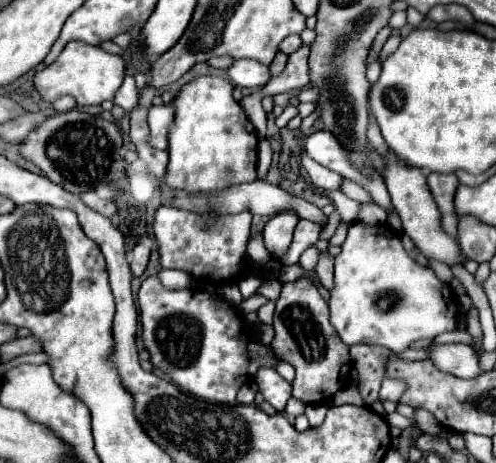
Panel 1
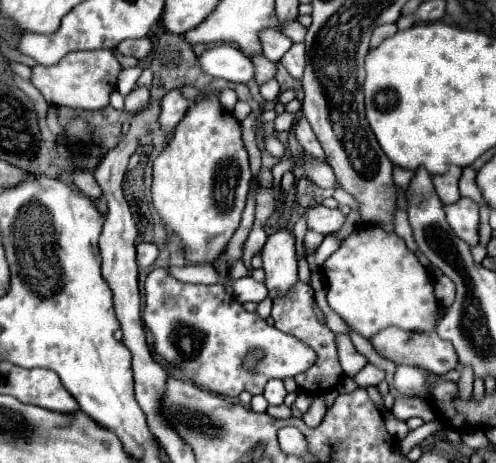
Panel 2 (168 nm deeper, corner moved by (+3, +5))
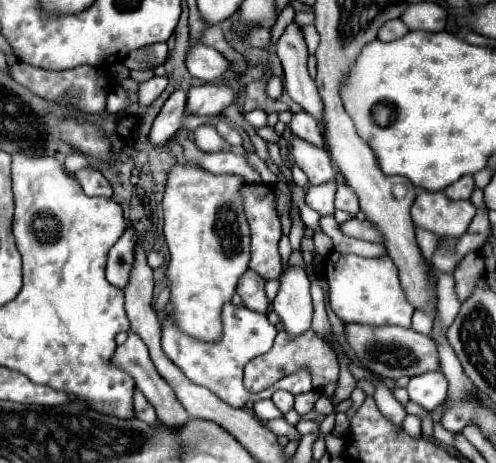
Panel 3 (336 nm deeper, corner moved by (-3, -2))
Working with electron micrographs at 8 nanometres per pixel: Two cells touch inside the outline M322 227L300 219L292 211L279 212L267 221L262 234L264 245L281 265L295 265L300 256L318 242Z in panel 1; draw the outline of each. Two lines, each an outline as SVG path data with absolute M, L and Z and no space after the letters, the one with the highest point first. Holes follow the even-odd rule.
M292 211L279 212L267 221L262 234L264 245L275 260L279 260L291 246L293 232L300 217Z
M300 219L295 226L291 246L278 260L281 265L295 265L298 263L300 256L318 242L322 227L308 219Z

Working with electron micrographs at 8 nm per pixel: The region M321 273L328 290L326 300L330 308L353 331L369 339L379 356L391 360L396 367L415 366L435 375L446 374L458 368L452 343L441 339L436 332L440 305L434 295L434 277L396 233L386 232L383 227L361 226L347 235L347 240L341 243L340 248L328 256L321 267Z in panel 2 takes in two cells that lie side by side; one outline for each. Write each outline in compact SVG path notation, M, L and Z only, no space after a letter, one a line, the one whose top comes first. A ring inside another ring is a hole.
M361 226L351 235L347 235L347 240L341 243L340 248L328 256L321 267L321 273L328 290L328 305L353 331L364 336L364 339L372 339L377 332L388 327L410 332L436 329L440 305L434 295L434 277L396 233L386 232L383 227Z
M388 327L387 329L377 332L376 335L369 339L374 350L379 356L391 360L397 366L415 366L422 368L427 373L442 375L457 369L458 359L452 343L448 340L441 339L437 335L436 329L423 332L410 332L402 328Z

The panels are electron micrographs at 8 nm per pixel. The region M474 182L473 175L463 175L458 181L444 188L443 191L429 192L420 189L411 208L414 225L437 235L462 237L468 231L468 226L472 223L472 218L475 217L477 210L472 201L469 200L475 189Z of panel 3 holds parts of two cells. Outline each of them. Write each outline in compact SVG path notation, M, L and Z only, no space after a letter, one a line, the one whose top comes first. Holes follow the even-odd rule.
M463 175L458 181L444 188L443 192L449 200L469 200L475 189L474 182L473 175Z
M418 191L411 208L414 225L437 235L459 238L468 231L477 208L470 200L449 200L443 191Z

